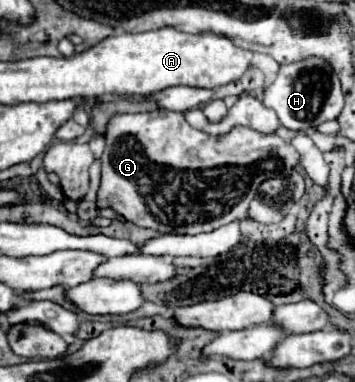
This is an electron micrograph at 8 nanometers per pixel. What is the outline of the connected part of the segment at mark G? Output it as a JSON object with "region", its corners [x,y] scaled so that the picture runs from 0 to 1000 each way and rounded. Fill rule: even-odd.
{"region":[[[465,283],[392,298],[324,298],[296,335],[273,550],[313,545],[358,581],[454,613],[566,613],[656,576],[685,576],[730,482],[763,461],[814,461],[837,424],[842,403],[780,351],[741,351],[713,335],[668,330],[639,351],[600,356],[527,325],[510,293]]]}

